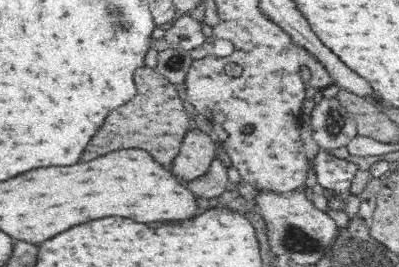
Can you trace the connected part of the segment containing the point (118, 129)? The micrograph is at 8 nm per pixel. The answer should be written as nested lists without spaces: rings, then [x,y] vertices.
[[[143,68],[136,70],[142,72],[142,76],[136,74],[136,88],[138,94],[134,96],[132,102],[126,106],[120,106],[118,110],[112,110],[106,116],[106,122],[102,128],[96,132],[96,136],[90,140],[90,146],[86,146],[82,160],[94,160],[102,154],[108,154],[112,150],[126,150],[126,148],[142,148],[148,150],[148,154],[162,166],[170,164],[178,152],[180,152],[180,142],[184,134],[190,130],[190,118],[188,112],[178,98],[178,92],[165,76],[162,76],[154,68]]]

